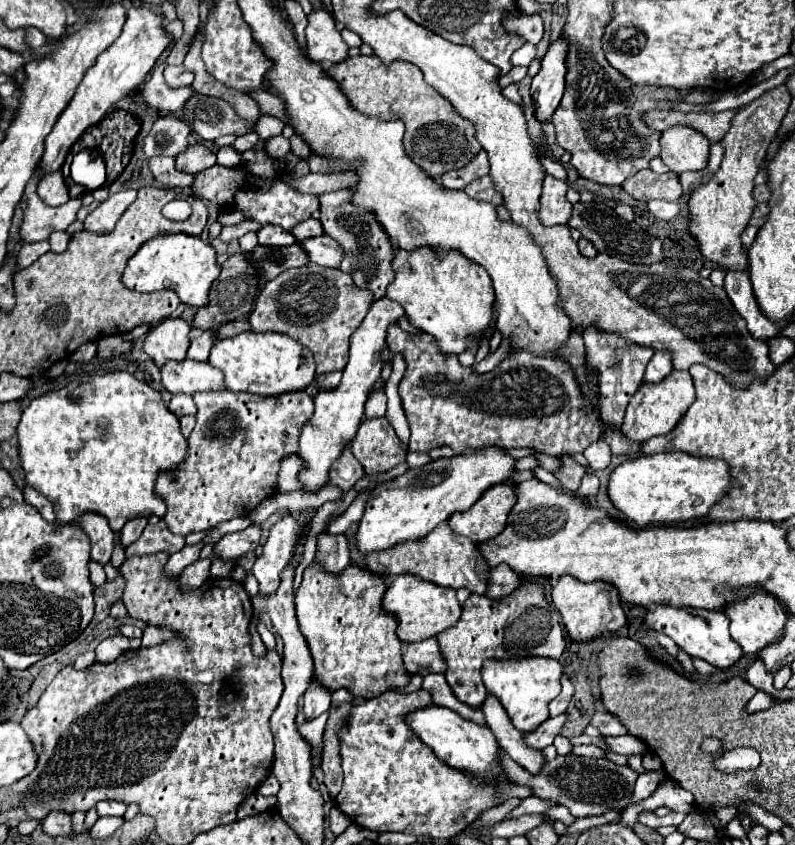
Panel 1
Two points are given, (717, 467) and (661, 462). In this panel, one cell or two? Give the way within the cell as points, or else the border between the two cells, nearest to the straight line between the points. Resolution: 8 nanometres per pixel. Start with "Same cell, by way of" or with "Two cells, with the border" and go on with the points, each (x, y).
Same cell, by way of (689, 463)

